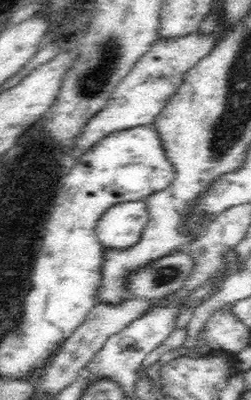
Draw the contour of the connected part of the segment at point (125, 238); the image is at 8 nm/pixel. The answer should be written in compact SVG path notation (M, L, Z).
M144 199L112 205L97 222L96 236L106 248L125 249L135 245L150 218Z

